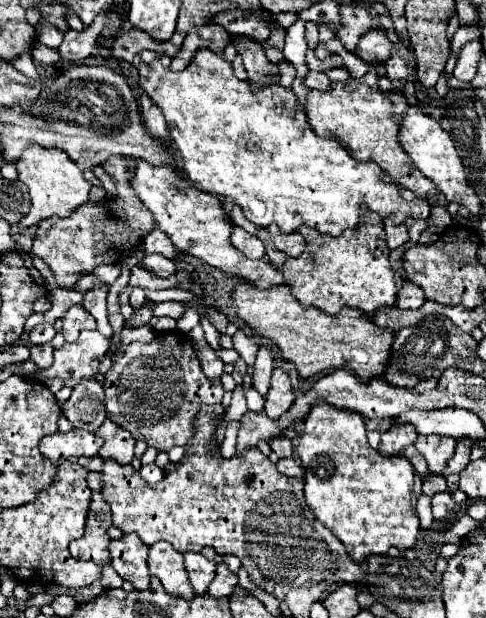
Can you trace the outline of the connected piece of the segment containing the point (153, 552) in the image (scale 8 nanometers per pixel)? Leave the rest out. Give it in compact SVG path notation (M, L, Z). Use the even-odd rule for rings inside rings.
M157 542L149 546L149 570L161 580L167 594L187 600L195 596L183 566L183 556L169 542Z

